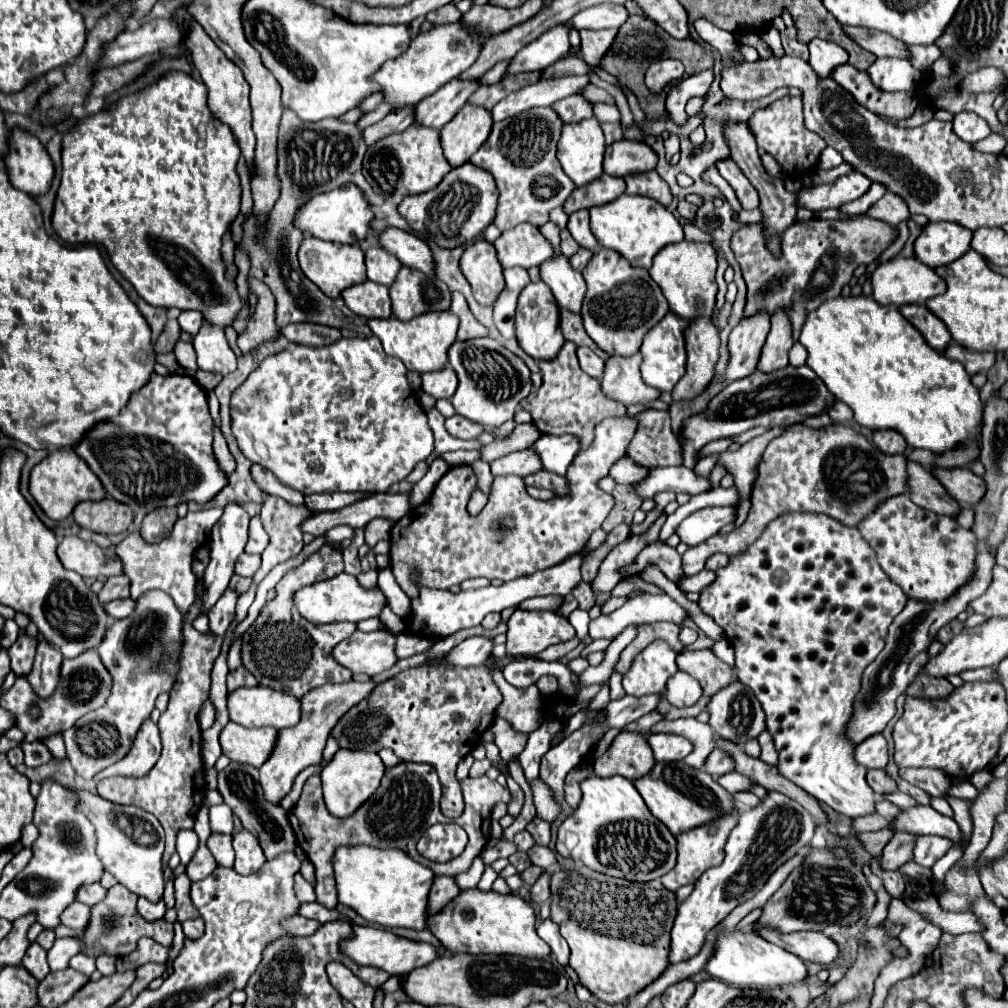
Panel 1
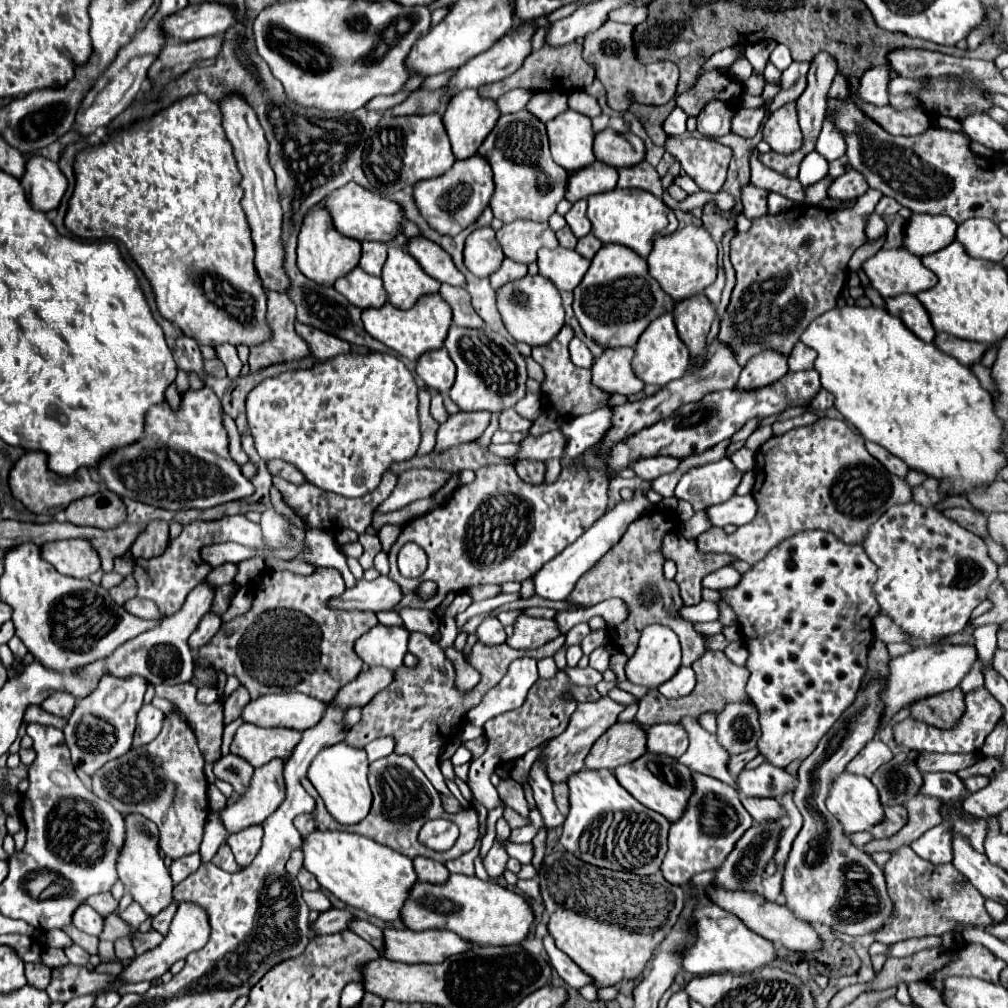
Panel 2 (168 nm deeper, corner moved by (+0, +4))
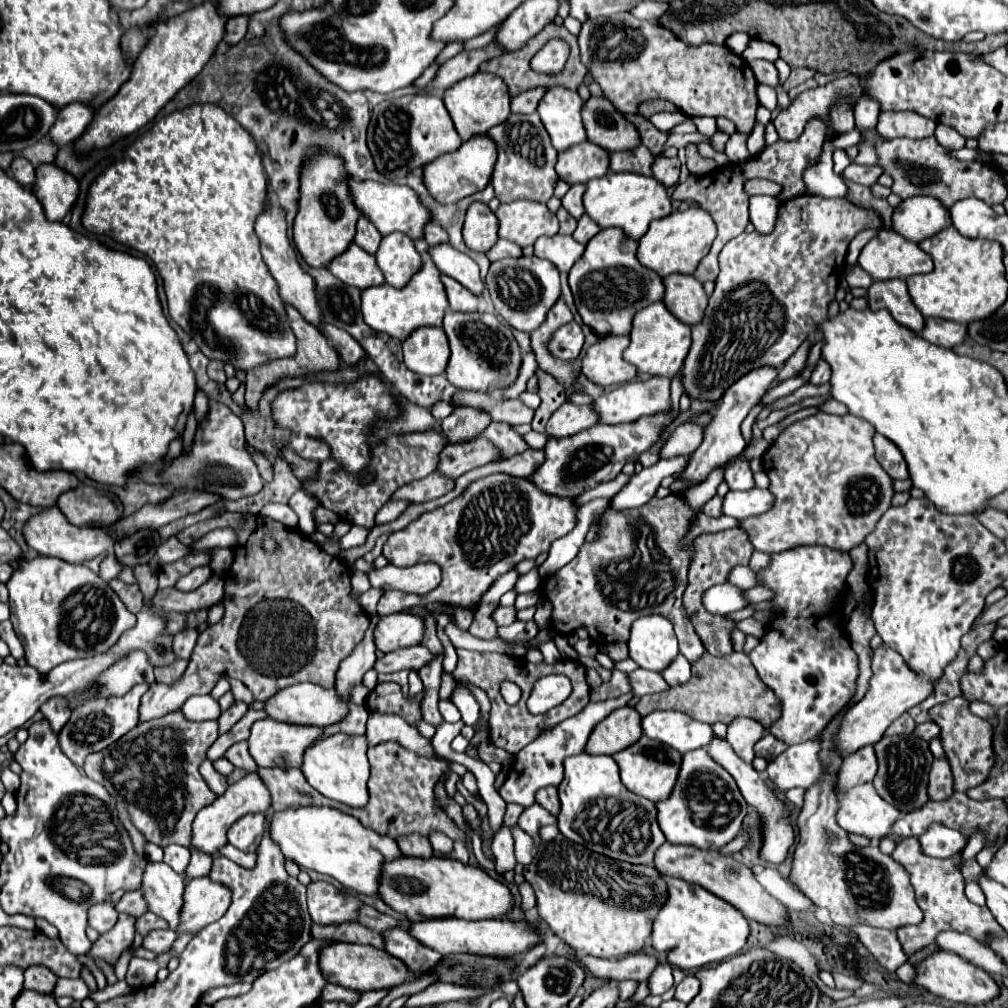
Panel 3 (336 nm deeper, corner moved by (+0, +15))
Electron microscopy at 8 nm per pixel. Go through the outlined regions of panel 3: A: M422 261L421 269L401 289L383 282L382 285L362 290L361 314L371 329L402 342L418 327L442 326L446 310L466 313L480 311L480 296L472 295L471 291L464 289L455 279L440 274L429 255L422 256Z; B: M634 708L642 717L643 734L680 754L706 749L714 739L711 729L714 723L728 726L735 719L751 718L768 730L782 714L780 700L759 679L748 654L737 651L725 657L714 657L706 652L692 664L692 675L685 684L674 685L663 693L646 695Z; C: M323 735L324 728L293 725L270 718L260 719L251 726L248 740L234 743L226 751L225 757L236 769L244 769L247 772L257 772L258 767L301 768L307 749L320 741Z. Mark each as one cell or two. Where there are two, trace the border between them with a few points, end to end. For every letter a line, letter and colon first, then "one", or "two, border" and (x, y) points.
A: two, border (440, 274), (440, 283), (446, 295), (448, 309)
B: two, border (642, 717), (652, 710), (670, 709), (684, 712), (696, 720), (710, 725)
C: two, border (248, 740), (248, 752), (258, 766)

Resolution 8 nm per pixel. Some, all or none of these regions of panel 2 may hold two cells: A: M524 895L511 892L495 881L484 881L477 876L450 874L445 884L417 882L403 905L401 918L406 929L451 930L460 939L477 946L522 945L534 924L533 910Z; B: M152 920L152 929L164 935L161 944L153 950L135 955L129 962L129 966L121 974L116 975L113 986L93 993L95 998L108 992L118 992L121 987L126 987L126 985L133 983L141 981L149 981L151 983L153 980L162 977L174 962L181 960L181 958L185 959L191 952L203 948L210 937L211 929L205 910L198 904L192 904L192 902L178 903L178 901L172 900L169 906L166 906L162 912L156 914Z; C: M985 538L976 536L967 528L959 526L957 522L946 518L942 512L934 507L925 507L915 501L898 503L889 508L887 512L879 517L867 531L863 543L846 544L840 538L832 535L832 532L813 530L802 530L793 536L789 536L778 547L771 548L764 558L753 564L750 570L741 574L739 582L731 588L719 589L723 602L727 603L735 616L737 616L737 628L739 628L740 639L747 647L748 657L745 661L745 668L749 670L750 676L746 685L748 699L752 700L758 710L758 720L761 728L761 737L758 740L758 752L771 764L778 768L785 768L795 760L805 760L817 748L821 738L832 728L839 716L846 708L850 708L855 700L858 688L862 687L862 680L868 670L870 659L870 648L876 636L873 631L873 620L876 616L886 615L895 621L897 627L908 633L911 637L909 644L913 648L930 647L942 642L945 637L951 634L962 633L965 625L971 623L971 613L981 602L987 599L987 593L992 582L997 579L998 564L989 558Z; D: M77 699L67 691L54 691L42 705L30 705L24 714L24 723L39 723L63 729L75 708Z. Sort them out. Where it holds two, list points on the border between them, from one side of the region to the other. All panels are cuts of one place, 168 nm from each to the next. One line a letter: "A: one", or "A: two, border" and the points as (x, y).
A: one
B: two, border (178, 903), (172, 919), (166, 935)
C: two, border (862, 543), (865, 554), (878, 568), (873, 592), (880, 613)
D: two, border (40, 707), (52, 714), (63, 716), (67, 719)

